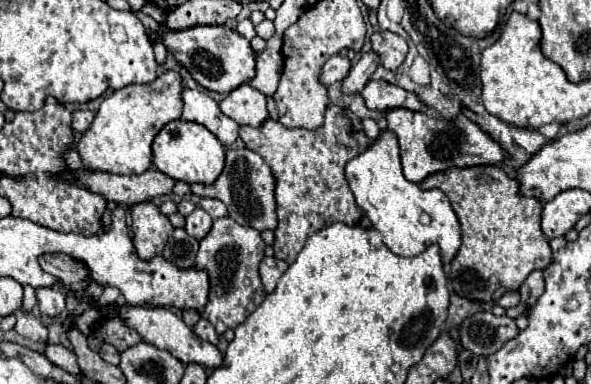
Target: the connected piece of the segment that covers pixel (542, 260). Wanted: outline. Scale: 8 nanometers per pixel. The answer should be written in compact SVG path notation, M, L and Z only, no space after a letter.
M500 167L448 169L426 177L422 189L440 189L452 203L462 227L462 245L450 261L452 291L478 303L496 303L504 293L518 291L526 277L552 263L552 249L540 229L542 203L520 193L520 183Z

